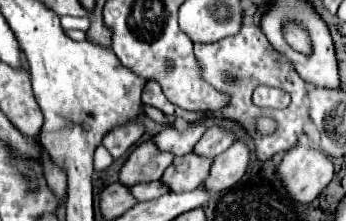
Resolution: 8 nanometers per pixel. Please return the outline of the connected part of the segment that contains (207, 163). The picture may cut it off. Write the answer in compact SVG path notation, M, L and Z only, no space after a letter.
M187 153L175 157L171 167L163 173L161 181L171 187L171 191L191 191L203 185L211 169L211 157L199 157L197 153Z

